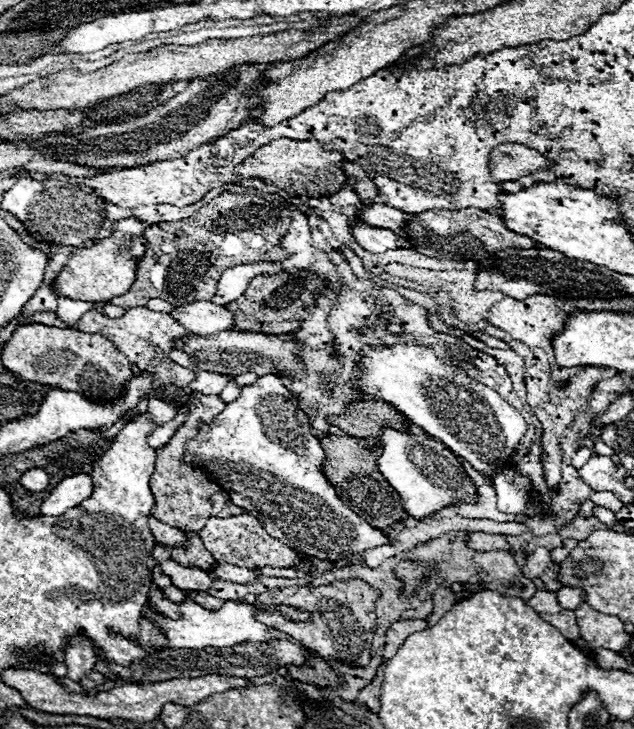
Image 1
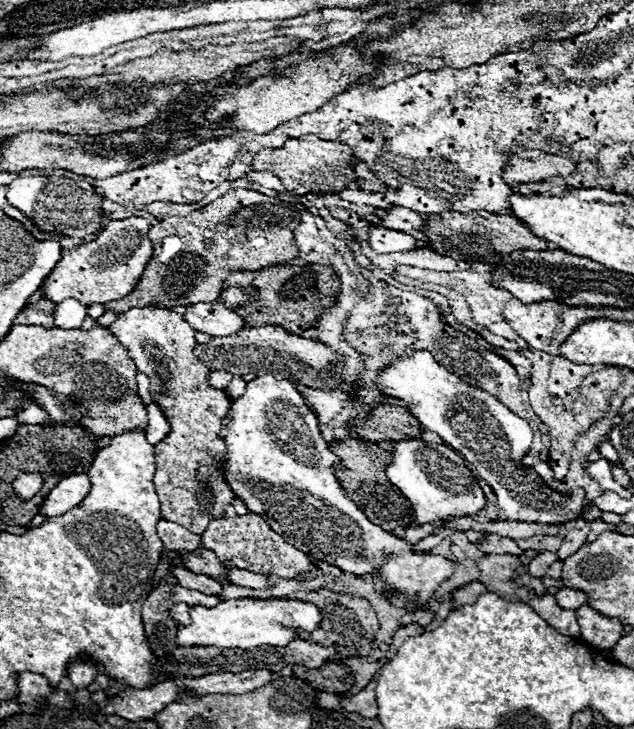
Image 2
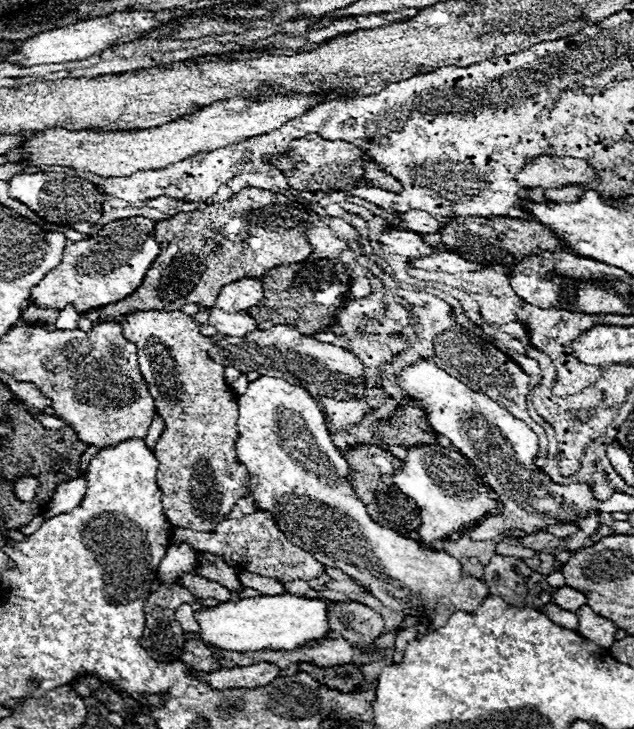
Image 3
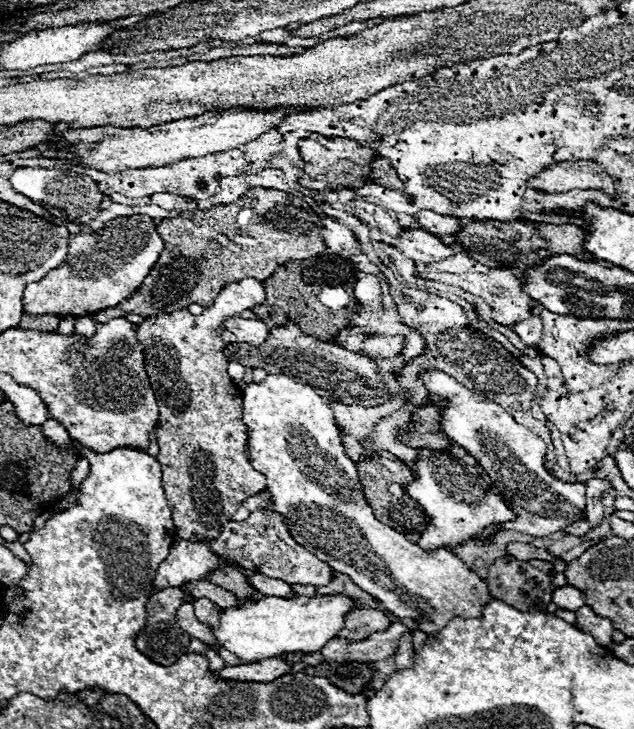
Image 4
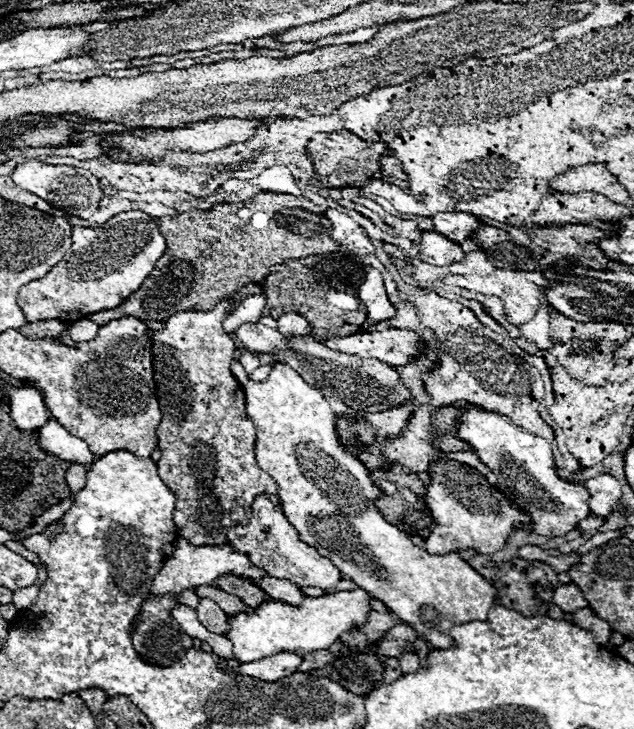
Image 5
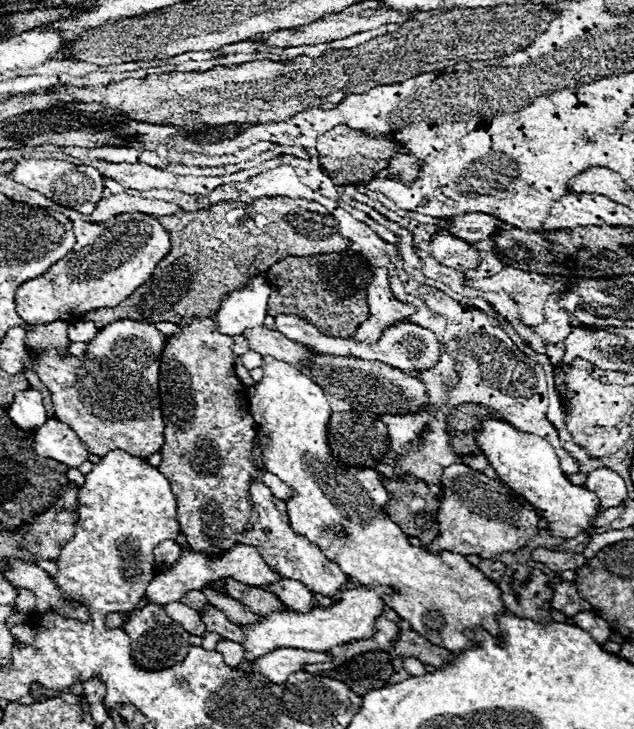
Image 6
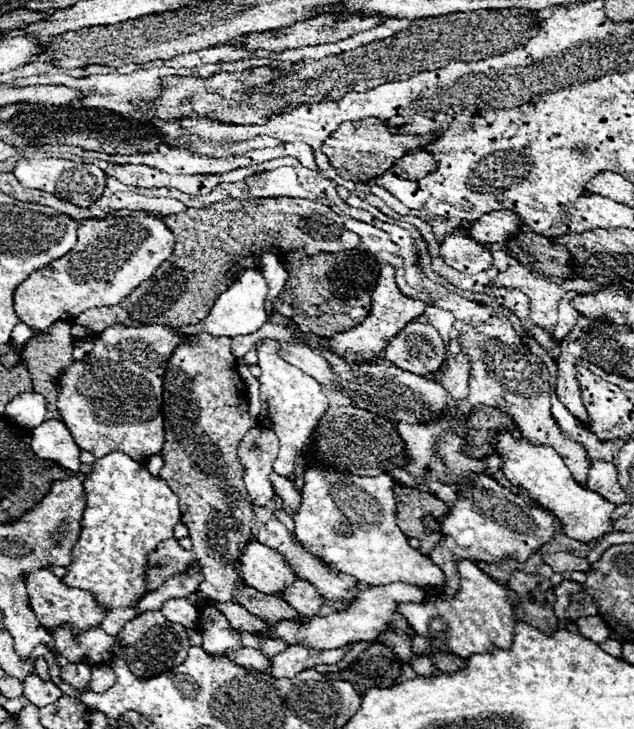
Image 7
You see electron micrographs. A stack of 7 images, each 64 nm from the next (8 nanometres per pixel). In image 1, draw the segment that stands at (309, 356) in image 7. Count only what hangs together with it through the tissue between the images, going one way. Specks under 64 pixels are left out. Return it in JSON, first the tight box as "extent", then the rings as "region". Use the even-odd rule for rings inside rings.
{"extent":[170,302,234,336],"region":[[[192,302],[192,304],[176,306],[170,314],[186,330],[196,332],[200,336],[208,332],[232,330],[234,324],[234,316],[226,312],[222,306],[216,306],[212,302]]]}

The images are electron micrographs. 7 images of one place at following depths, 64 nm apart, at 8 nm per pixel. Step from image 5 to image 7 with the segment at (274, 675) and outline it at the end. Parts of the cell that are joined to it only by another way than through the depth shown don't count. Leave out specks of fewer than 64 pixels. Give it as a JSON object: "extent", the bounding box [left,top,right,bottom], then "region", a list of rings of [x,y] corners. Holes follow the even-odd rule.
{"extent":[270,646,350,680],"region":[[[288,646],[286,650],[282,650],[280,654],[270,658],[270,662],[272,662],[270,676],[276,680],[294,678],[298,672],[308,670],[316,664],[336,664],[348,648],[350,646],[336,648],[336,650],[312,650],[312,648],[304,648],[304,646]]]}

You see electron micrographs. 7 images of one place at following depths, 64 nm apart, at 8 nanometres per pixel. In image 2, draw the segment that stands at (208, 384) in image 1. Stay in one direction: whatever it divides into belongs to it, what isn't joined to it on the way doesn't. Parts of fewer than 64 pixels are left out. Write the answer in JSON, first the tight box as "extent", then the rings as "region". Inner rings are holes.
{"extent":[208,372,234,390],"region":[[[212,372],[212,374],[208,376],[208,384],[214,386],[214,388],[218,388],[218,390],[224,390],[224,388],[230,384],[232,378],[234,378],[234,376],[228,374],[228,372]]]}

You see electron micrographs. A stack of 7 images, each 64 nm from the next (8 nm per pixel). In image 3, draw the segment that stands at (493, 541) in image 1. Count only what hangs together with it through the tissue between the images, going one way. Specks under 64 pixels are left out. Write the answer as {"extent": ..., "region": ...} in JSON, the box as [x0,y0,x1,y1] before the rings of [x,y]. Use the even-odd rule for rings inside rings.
{"extent":[494,538,536,558],"region":[[[504,538],[494,546],[494,552],[502,556],[516,556],[516,558],[534,558],[536,554],[536,550],[524,548],[516,538]]]}

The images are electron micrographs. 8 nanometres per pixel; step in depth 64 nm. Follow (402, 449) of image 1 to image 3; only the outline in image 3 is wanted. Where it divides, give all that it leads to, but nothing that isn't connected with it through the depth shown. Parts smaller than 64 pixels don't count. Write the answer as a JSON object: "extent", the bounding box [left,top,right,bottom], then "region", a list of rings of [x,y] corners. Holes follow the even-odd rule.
{"extent":[394,444,498,542],"region":[[[418,444],[406,448],[406,458],[402,468],[394,474],[394,484],[416,502],[420,508],[420,540],[430,542],[436,538],[450,538],[458,530],[468,530],[478,526],[478,522],[488,514],[498,514],[498,500],[490,500],[486,484],[470,466],[470,462],[450,448],[438,444]]]}

